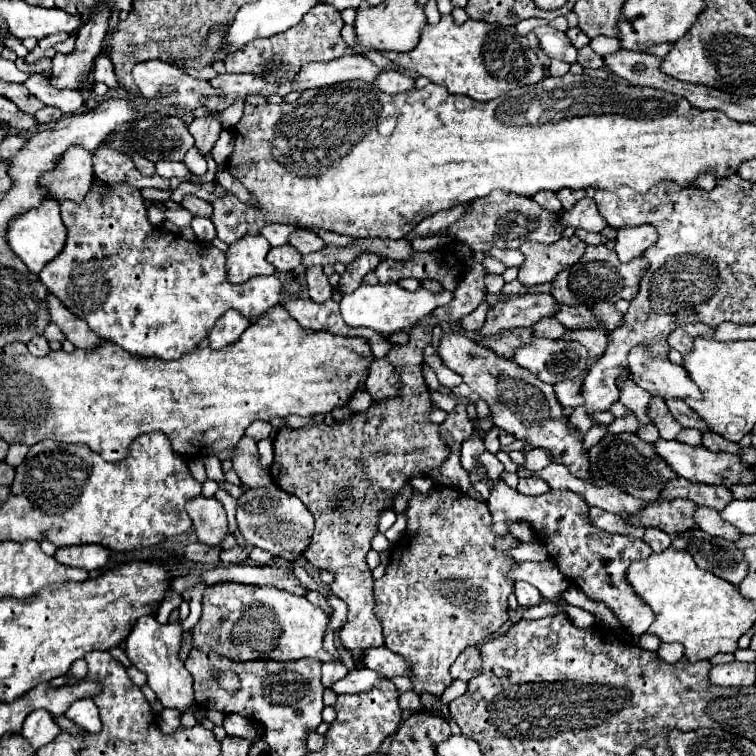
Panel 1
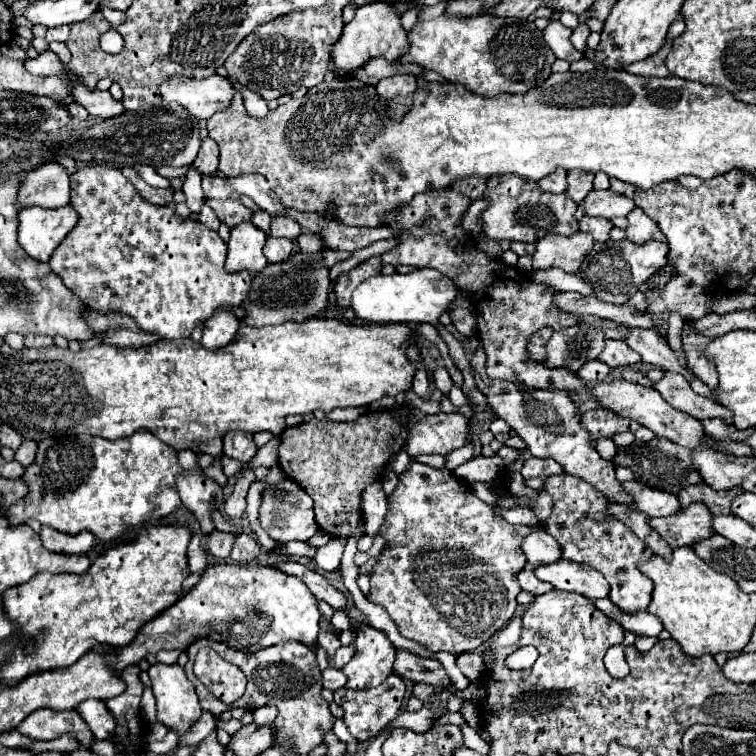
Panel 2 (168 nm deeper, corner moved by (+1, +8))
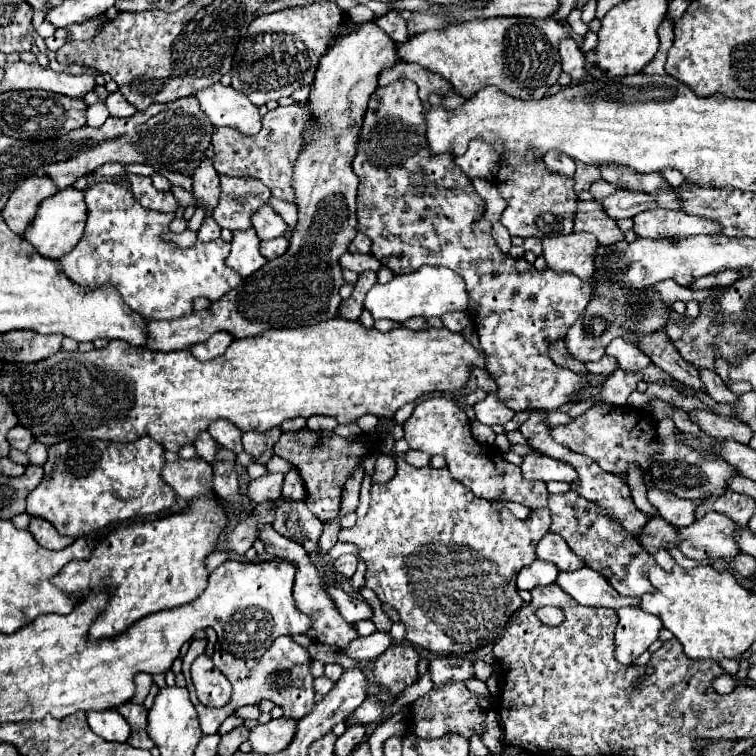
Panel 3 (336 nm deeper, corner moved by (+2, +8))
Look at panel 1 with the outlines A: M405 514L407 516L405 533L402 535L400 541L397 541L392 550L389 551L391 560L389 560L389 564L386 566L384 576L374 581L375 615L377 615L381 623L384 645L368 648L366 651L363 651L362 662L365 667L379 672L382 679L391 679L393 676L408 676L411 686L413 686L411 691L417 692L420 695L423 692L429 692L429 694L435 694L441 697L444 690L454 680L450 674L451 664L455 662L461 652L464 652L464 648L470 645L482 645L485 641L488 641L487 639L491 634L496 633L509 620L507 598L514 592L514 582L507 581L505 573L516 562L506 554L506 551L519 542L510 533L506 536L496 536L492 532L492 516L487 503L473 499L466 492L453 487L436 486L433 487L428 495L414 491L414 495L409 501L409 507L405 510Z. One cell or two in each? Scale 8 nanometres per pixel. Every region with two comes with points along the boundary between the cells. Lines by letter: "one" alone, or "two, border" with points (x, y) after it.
A: two, border (383, 645), (386, 645), (402, 658), (409, 669), (408, 675)

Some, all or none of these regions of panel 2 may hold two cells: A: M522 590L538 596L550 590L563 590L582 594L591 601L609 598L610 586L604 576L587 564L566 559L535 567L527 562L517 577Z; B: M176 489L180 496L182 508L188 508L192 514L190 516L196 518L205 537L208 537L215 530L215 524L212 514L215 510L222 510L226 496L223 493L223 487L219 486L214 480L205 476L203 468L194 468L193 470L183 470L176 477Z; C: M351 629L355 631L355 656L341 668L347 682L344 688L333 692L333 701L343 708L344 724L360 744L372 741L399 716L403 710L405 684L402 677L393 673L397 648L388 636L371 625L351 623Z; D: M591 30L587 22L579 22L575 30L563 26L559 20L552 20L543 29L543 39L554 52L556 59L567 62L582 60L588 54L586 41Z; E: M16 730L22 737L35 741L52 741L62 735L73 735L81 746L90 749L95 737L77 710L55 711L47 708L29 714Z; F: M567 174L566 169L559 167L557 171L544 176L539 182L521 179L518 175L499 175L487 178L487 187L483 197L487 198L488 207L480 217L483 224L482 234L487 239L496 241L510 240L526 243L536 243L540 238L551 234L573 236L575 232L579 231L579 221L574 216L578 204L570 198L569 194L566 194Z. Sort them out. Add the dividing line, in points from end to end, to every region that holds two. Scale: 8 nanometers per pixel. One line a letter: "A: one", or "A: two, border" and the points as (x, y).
A: two, border (536, 568), (534, 573), (537, 577), (548, 582), (554, 588)
B: one
C: two, border (392, 673), (374, 687), (345, 687)
D: two, border (573, 31), (570, 34), (571, 43), (586, 54)
E: one
F: two, border (538, 182), (538, 186), (543, 191), (552, 193), (565, 191)

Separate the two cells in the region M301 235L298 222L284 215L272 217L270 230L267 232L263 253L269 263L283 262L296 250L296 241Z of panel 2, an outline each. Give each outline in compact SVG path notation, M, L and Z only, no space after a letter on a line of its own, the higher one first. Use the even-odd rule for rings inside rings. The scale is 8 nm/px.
M284 215L272 217L267 237L284 237L296 242L299 235L301 235L301 227L298 222Z
M267 237L263 253L269 263L283 262L296 250L296 242L284 237Z

